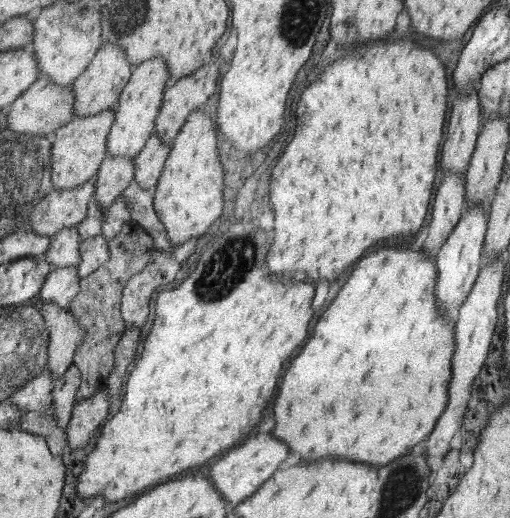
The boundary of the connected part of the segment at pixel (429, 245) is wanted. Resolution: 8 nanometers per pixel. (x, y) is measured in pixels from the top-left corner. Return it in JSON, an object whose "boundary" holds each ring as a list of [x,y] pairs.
{"boundary":[[[447,171],[432,201],[434,203],[432,203],[430,223],[426,231],[428,235],[422,243],[422,250],[435,257],[463,214],[465,191],[461,175]]]}

